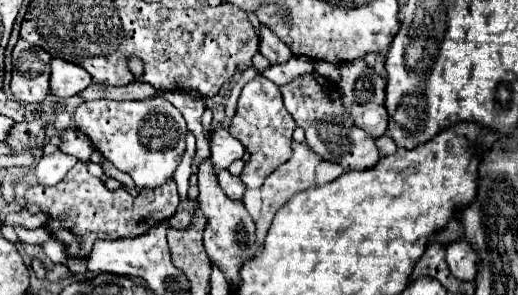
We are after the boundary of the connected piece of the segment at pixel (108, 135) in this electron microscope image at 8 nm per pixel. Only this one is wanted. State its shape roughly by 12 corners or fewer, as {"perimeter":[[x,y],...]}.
{"perimeter":[[164,97],[84,101],[76,127],[136,187],[174,177],[186,121]]}

